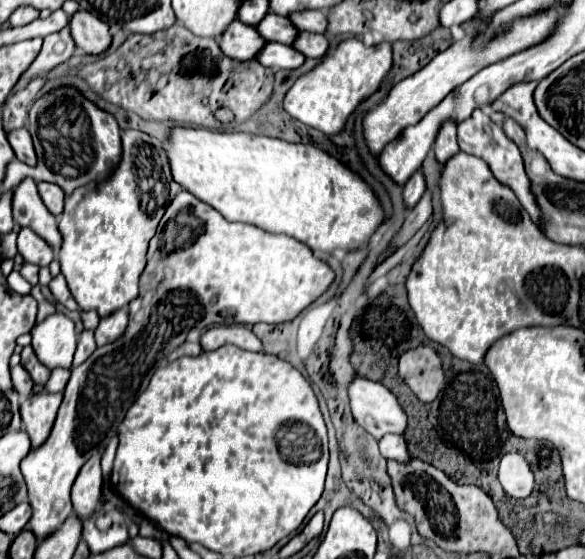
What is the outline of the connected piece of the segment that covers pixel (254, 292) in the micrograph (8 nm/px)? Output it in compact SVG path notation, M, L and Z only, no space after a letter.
M181 191L169 203L157 233L149 243L147 265L139 279L139 295L129 303L129 325L125 333L117 341L105 347L97 347L87 361L71 371L71 379L65 387L65 397L49 439L41 447L31 449L29 455L21 461L21 471L29 489L29 503L33 507L29 529L37 533L37 539L53 533L73 513L71 487L79 469L85 465L85 461L89 461L91 455L95 455L113 439L117 425L123 421L129 405L137 399L139 393L147 389L157 367L167 363L169 353L187 341L191 329L201 331L213 323L247 325L259 321L293 321L305 307L317 301L333 281L335 271L323 259L315 257L305 243L299 243L287 235L271 235L253 225L229 223L211 205L203 203L189 191Z

